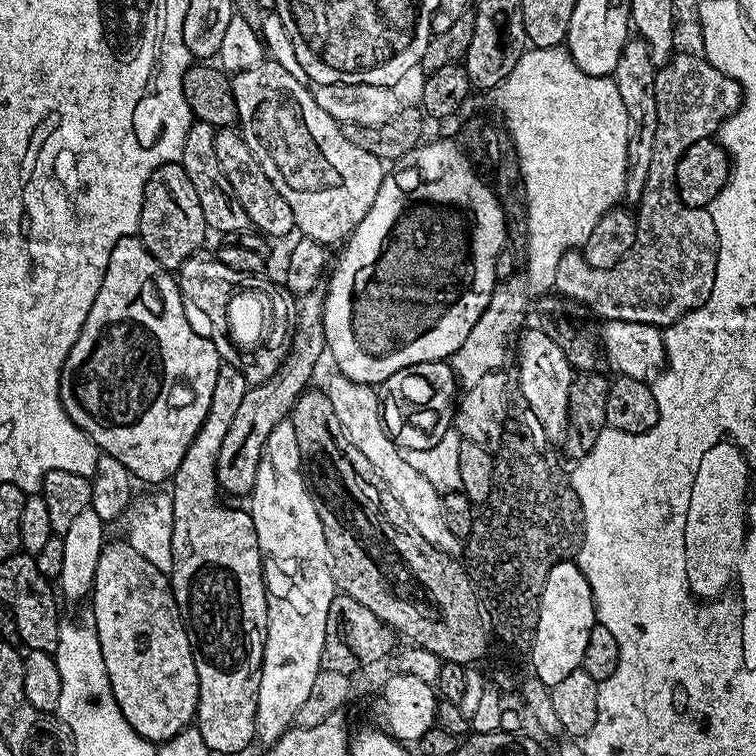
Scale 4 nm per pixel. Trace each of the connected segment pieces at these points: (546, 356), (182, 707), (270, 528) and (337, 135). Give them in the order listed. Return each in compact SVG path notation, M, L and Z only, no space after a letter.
M536 326L529 332L523 332L519 333L520 345L516 348L516 365L514 365L520 390L538 422L542 422L542 430L546 430L549 440L563 441L568 429L567 403L574 377L572 363L566 358L562 346L558 346L558 342L554 342L554 338L550 338L543 327Z
M109 539L104 545L102 554L98 554L98 570L94 570L94 586L90 597L90 605L92 604L92 620L100 645L102 646L102 662L106 662L106 674L110 678L110 686L114 694L118 706L122 710L122 714L126 718L126 722L130 722L130 726L142 738L153 742L163 742L174 738L183 728L189 727L196 719L196 707L198 706L198 698L200 697L200 687L198 686L198 670L194 662L194 654L192 653L192 638L186 627L185 617L182 615L181 605L178 603L174 593L172 593L172 585L169 577L165 573L158 570L158 566L151 564L146 558L142 558L142 554L138 554L138 550L134 550L134 546L128 544L127 539L120 540Z
M291 419L278 422L278 426L270 430L270 438L266 438L266 446L262 446L258 478L254 478L250 503L268 594L268 630L264 633L264 657L256 703L256 740L264 746L271 746L293 727L298 710L302 710L314 686L314 678L318 678L322 671L320 663L322 646L326 642L326 614L330 614L330 602L338 594L336 583L332 581L332 565L328 562L326 534L308 491L308 482L304 479L302 454L298 450L298 438Z
M270 58L250 70L235 73L231 81L238 131L244 137L246 146L250 146L250 154L254 154L266 178L274 182L274 190L278 190L278 194L286 198L286 206L290 206L294 214L295 231L300 236L308 236L325 246L336 243L339 245L351 236L358 222L366 218L370 206L374 206L374 198L386 175L385 161L374 158L374 154L366 154L366 150L359 146L354 146L354 142L350 142L350 138L342 134L336 120L330 118L330 114L326 114L322 106L318 106L309 85L292 77Z

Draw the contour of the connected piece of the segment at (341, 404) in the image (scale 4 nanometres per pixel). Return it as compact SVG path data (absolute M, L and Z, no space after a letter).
M333 374L328 380L326 391L330 398L330 406L334 410L338 423L342 426L342 434L350 438L350 443L374 466L376 476L398 498L402 510L406 510L406 518L430 546L442 550L450 556L459 557L462 552L462 541L454 538L452 531L446 526L446 510L444 509L444 497L410 462L406 462L399 444L394 443L390 434L384 429L384 414L382 411L382 396L371 384L356 384L350 378L341 374Z

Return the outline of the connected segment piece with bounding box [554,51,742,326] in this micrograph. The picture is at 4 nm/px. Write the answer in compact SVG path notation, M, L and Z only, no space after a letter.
M677 51L666 64L656 69L654 98L657 99L658 128L655 131L654 152L651 155L650 172L645 190L635 209L636 241L625 256L612 268L595 268L586 262L583 251L573 250L562 254L558 270L554 270L554 288L565 300L583 304L589 313L597 312L601 321L625 320L667 326L680 320L686 313L702 308L712 297L712 286L718 263L718 241L714 220L708 208L691 208L680 201L676 189L676 171L682 154L694 142L707 140L719 133L720 125L736 113L742 103L740 84L722 70L705 60L703 55L691 56L688 52Z

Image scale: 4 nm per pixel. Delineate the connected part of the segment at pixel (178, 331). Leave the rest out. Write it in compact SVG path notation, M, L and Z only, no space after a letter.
M139 235L127 236L114 246L110 254L110 262L106 266L106 274L102 278L102 286L98 290L98 298L94 298L94 306L90 306L90 314L86 314L86 322L82 326L82 334L78 334L78 342L70 346L60 375L60 401L66 414L74 422L74 426L82 429L95 442L97 449L103 455L113 456L118 462L122 462L122 465L137 481L145 480L148 484L156 484L152 486L160 486L163 485L160 484L163 480L164 483L171 481L182 458L186 458L186 450L190 450L190 442L194 442L194 434L198 434L202 422L206 422L206 414L210 410L210 398L214 398L214 382L218 382L218 370L221 363L214 340L194 334L190 328L184 309L184 297L180 294L177 277L169 269L163 268L154 258L154 254L150 254L150 250L146 250Z

